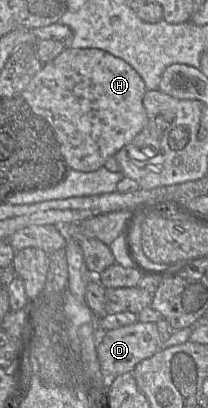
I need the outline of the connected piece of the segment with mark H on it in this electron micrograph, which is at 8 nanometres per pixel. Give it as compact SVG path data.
M65 47L65 49L54 60L43 65L42 69L32 78L28 86L21 92L21 96L35 114L45 118L53 127L68 170L93 172L104 166L106 160L110 156L114 156L122 147L129 144L147 125L148 117L143 106L143 97L146 91L147 89L142 77L123 59L115 57L102 49Z

